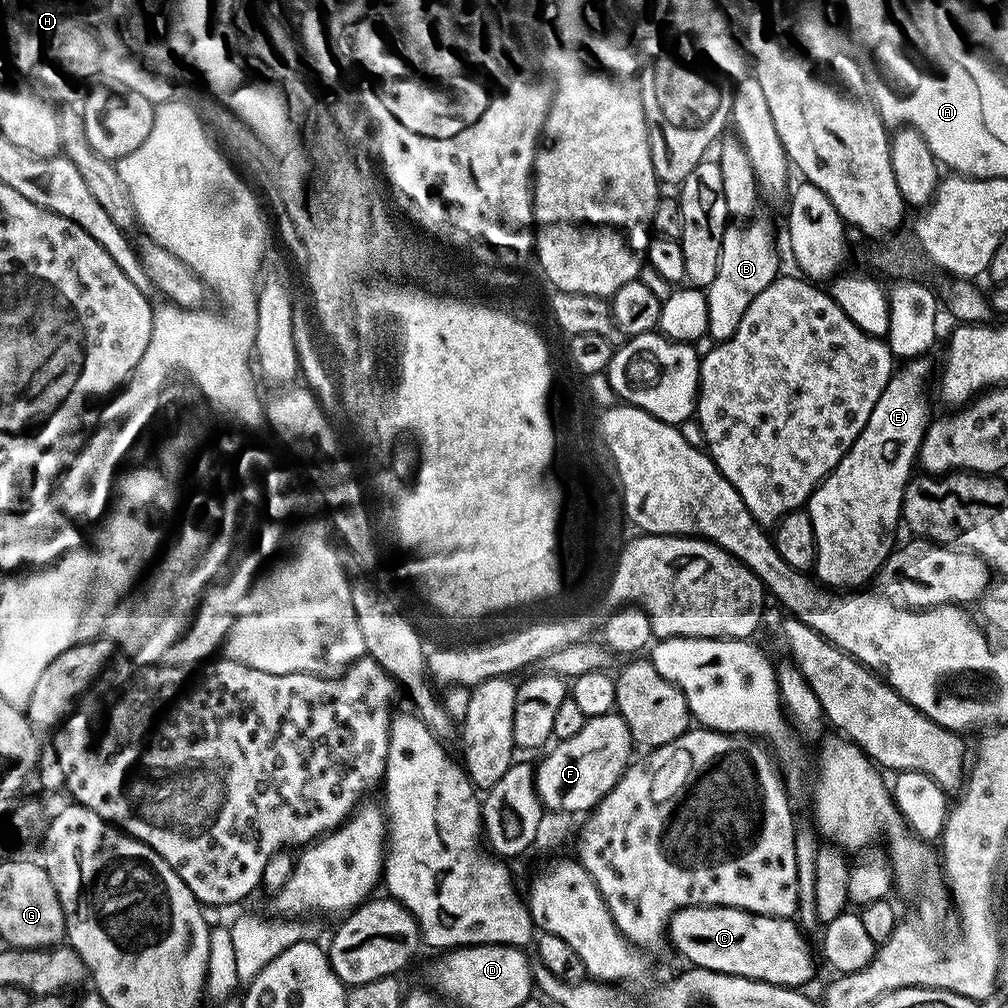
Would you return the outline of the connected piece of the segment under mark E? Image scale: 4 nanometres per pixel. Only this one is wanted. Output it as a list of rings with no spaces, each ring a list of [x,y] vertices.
[[[913,358],[900,367],[886,382],[848,453],[812,491],[806,505],[816,543],[814,576],[832,590],[856,590],[867,585],[864,583],[884,567],[885,558],[897,543],[896,523],[902,520],[904,491],[914,475],[920,443],[930,423],[924,395],[932,364],[928,358]]]

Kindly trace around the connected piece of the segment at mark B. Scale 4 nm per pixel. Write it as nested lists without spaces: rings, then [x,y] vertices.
[[[749,219],[747,222],[729,223],[728,229],[722,234],[722,254],[718,258],[718,274],[714,274],[714,282],[710,282],[710,286],[706,290],[708,297],[708,336],[713,341],[728,340],[734,334],[734,330],[738,330],[738,322],[742,322],[742,314],[746,314],[746,310],[750,307],[750,302],[754,302],[754,298],[758,298],[758,294],[762,294],[762,290],[766,290],[766,286],[770,286],[770,282],[774,282],[776,277],[781,275],[780,256],[776,253],[776,236],[772,233],[772,224],[768,220]]]

